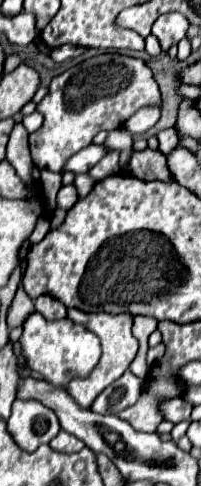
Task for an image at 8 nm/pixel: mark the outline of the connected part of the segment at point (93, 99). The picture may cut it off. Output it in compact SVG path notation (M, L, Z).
M102 53L70 67L52 79L46 97L36 105L36 111L44 115L44 125L36 133L30 133L30 153L34 165L38 169L48 167L50 171L60 171L72 155L92 143L108 119L110 129L118 129L140 107L162 107L158 83L154 81L152 69L142 59Z

